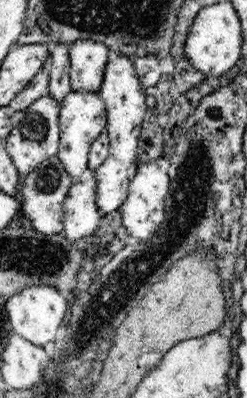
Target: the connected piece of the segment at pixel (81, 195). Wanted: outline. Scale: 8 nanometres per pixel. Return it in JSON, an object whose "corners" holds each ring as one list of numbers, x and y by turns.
{"corners":[[95,178,84,182,74,180,63,201,64,235,71,242,92,235,103,216,96,206]]}

